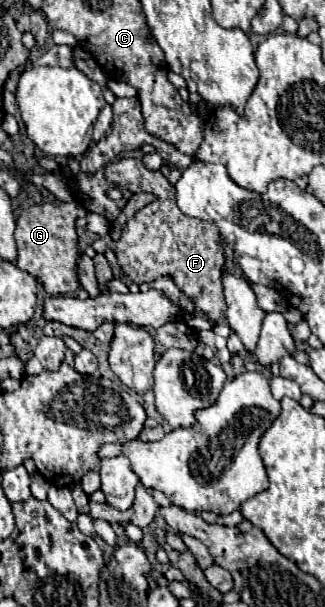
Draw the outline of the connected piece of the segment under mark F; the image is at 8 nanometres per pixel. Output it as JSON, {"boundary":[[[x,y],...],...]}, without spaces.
{"boundary":[[[118,159],[114,163],[108,163],[104,175],[110,183],[126,187],[132,193],[148,191],[156,195],[156,199],[146,209],[140,209],[126,223],[122,237],[116,243],[111,241],[108,244],[108,248],[116,253],[122,271],[136,285],[154,281],[162,275],[172,275],[174,283],[194,301],[196,309],[204,311],[214,321],[224,321],[226,303],[222,295],[220,275],[226,257],[222,237],[220,231],[216,231],[216,225],[184,215],[176,207],[176,189],[160,171],[150,171],[140,159]]]}

